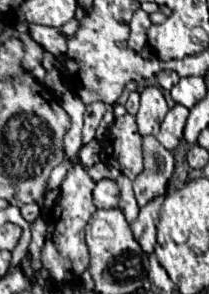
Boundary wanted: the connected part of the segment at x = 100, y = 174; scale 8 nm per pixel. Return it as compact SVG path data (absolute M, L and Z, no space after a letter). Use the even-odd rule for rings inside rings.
M99 162L93 165L92 167L89 167L87 171L89 176L95 182L103 178L110 178L112 180L116 180L121 174L121 172L118 169L113 168L110 165L105 164L103 162Z

